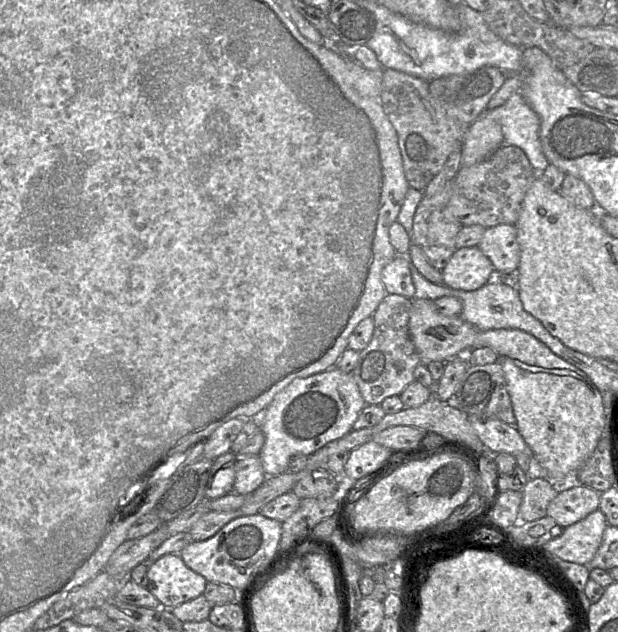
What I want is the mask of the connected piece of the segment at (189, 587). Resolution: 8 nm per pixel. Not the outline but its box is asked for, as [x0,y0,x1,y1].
[147,554,207,608]

